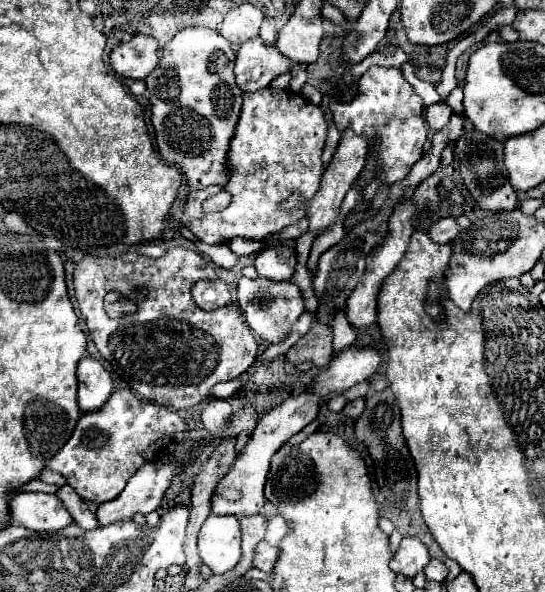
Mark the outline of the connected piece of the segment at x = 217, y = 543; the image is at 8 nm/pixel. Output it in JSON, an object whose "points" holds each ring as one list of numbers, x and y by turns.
{"points":[[209,515,199,531,199,555,213,575,231,571,241,557,239,519,233,515]]}

